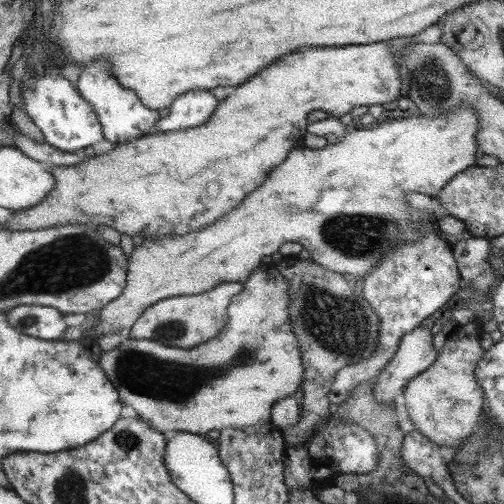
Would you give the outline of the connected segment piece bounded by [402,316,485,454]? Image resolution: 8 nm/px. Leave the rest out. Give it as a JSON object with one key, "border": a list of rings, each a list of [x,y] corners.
{"border":[[[475,316],[464,325],[456,325],[441,346],[439,354],[436,354],[435,362],[431,363],[427,370],[423,370],[423,373],[417,374],[415,378],[407,381],[402,390],[405,408],[415,430],[427,438],[429,442],[436,444],[445,454],[456,451],[461,444],[465,443],[465,439],[473,433],[474,428],[481,422],[481,414],[485,409],[483,391],[475,382],[475,366],[484,353],[478,342],[482,333],[481,324]]]}

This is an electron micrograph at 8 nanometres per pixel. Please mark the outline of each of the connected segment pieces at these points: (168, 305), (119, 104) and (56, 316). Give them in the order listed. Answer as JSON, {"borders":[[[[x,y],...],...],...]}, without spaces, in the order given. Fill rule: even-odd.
{"borders":[[[[220,282],[205,292],[179,297],[169,297],[149,305],[143,314],[132,324],[127,338],[145,339],[158,342],[163,346],[191,348],[205,342],[225,326],[228,321],[227,307],[242,289],[241,283]]],[[[95,60],[93,64],[87,64],[87,68],[81,70],[75,88],[77,94],[94,110],[107,142],[123,143],[155,132],[155,123],[160,119],[157,111],[143,106],[132,90],[119,86],[114,76],[107,74],[105,62]]],[[[16,306],[6,313],[7,322],[23,334],[43,340],[57,340],[68,327],[63,314],[50,306]]]]}

